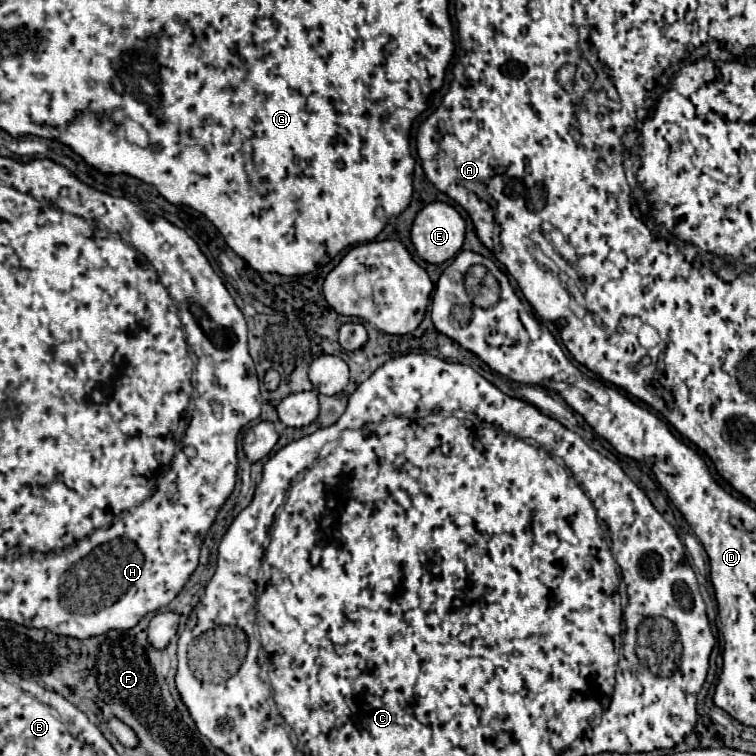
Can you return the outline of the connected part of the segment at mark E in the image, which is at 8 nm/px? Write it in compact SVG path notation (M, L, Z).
M430 203L414 219L412 243L428 263L444 263L456 257L466 235L466 221L448 203Z

